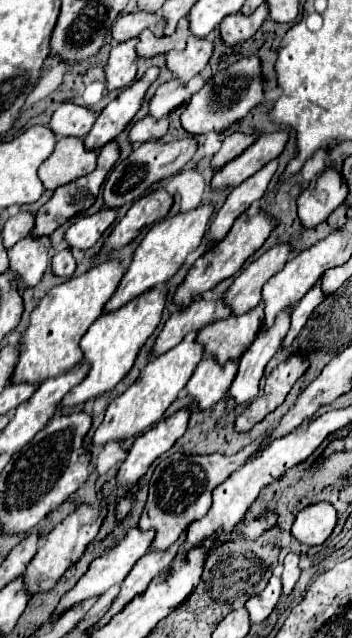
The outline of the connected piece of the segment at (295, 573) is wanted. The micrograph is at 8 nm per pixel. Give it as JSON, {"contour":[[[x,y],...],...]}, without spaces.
{"contour":[[[288,554],[284,560],[284,572],[282,572],[282,584],[284,584],[284,594],[290,594],[294,584],[300,578],[300,568],[298,568],[298,554]]]}

